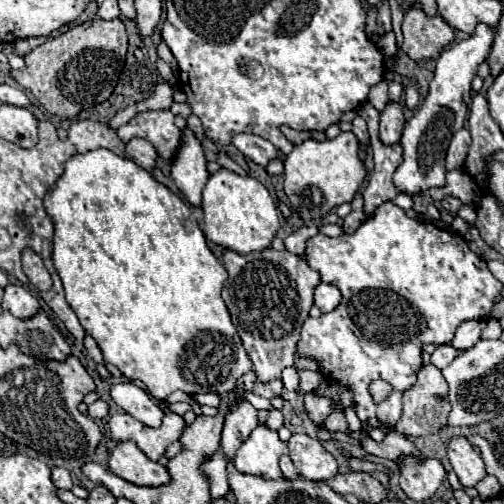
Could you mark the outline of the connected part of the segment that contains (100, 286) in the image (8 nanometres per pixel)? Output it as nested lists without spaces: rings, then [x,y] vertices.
[[[104,148],[90,150],[86,154],[76,154],[66,162],[64,174],[58,178],[58,182],[46,192],[44,208],[46,208],[46,214],[54,222],[52,260],[54,260],[54,268],[58,270],[58,274],[62,278],[62,284],[64,284],[64,290],[66,290],[66,300],[72,306],[72,310],[76,312],[76,316],[78,316],[82,328],[86,330],[86,334],[90,334],[98,342],[98,346],[104,354],[104,360],[108,364],[118,366],[120,372],[128,380],[134,380],[134,378],[142,380],[148,386],[148,390],[152,392],[154,398],[164,400],[174,390],[184,390],[186,394],[198,394],[198,392],[222,394],[226,390],[232,390],[236,386],[236,380],[242,374],[246,374],[248,370],[252,370],[252,362],[250,362],[250,358],[248,358],[248,354],[242,346],[238,332],[234,330],[228,308],[222,300],[222,286],[224,286],[224,280],[228,278],[224,264],[208,248],[204,232],[200,230],[198,222],[194,220],[192,210],[186,204],[186,200],[182,200],[178,194],[174,194],[164,184],[160,184],[148,170],[144,170],[136,162],[122,158],[122,156],[116,156],[114,152],[104,150]]]

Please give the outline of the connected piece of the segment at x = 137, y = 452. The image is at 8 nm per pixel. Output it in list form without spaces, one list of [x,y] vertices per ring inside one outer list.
[[[132,440],[116,444],[116,448],[110,452],[108,466],[116,476],[138,486],[162,486],[170,480],[168,470],[150,460]]]

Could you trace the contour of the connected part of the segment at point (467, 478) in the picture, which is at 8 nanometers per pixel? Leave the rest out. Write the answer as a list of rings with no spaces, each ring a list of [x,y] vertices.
[[[464,436],[450,438],[446,452],[458,480],[464,486],[476,486],[486,476],[486,468],[480,452],[474,450],[474,446]]]

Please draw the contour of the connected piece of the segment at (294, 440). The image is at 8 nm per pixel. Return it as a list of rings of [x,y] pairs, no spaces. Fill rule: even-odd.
[[[292,434],[288,440],[290,458],[296,470],[308,480],[330,480],[338,474],[336,458],[308,434]]]

